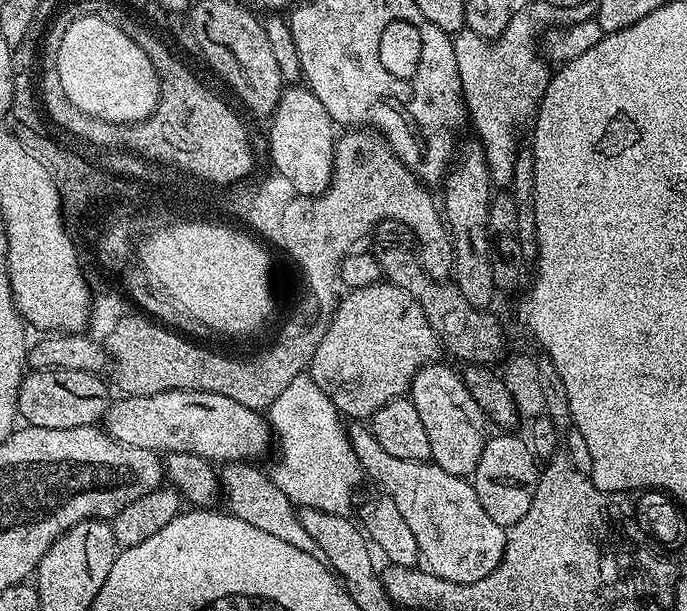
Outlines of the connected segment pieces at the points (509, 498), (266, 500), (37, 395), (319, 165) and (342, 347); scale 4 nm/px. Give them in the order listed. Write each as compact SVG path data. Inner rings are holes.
M512 434L496 435L484 444L482 458L478 458L478 466L470 481L486 513L498 526L507 530L517 524L526 510L530 510L530 502L534 502L534 490L540 481L541 465L528 447L527 439L508 436Z
M227 461L218 472L221 484L221 493L231 515L242 518L252 526L274 535L282 542L295 546L298 550L305 551L312 558L317 559L322 566L329 568L330 558L318 545L310 534L306 534L302 526L296 506L290 501L284 491L280 490L273 482L271 475L262 472L255 463L249 461Z
M47 368L25 375L18 390L18 416L25 425L50 430L90 428L99 425L106 413L110 397L108 388L94 372Z
M288 86L271 114L270 123L268 152L272 155L271 167L290 182L290 189L296 196L320 196L332 181L337 141L337 137L332 136L334 125L330 114L326 114L326 106L318 102L307 86Z
M381 282L351 289L347 295L345 300L343 297L337 303L327 321L322 342L318 342L318 350L314 350L310 373L339 413L348 418L370 418L378 409L386 406L386 402L401 399L411 389L419 368L441 359L442 345L425 318L422 306L407 290Z

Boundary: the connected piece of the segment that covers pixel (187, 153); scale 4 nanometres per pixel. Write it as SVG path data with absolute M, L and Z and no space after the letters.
M133 18L128 24L123 25L124 33L142 50L146 50L146 58L154 66L158 78L164 76L164 104L156 104L155 110L151 113L148 125L137 129L136 134L120 134L120 140L127 141L144 153L151 153L151 156L167 158L172 160L174 166L182 171L190 172L192 175L202 177L206 182L228 182L233 177L240 176L245 170L253 170L252 154L254 146L246 145L245 141L250 137L250 132L244 129L240 116L220 96L215 96L174 53L168 52L168 48L159 40L157 33L148 26L144 20Z

